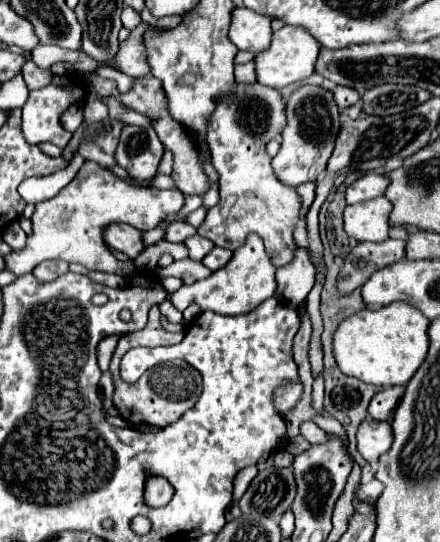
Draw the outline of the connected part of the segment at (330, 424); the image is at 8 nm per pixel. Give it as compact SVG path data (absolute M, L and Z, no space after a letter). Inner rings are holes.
M315 416L313 418L313 422L319 426L319 428L323 428L325 432L335 432L335 434L341 434L341 438L345 438L345 442L347 442L347 436L345 436L345 430L343 430L343 426L335 420L335 418L325 418L325 416Z

